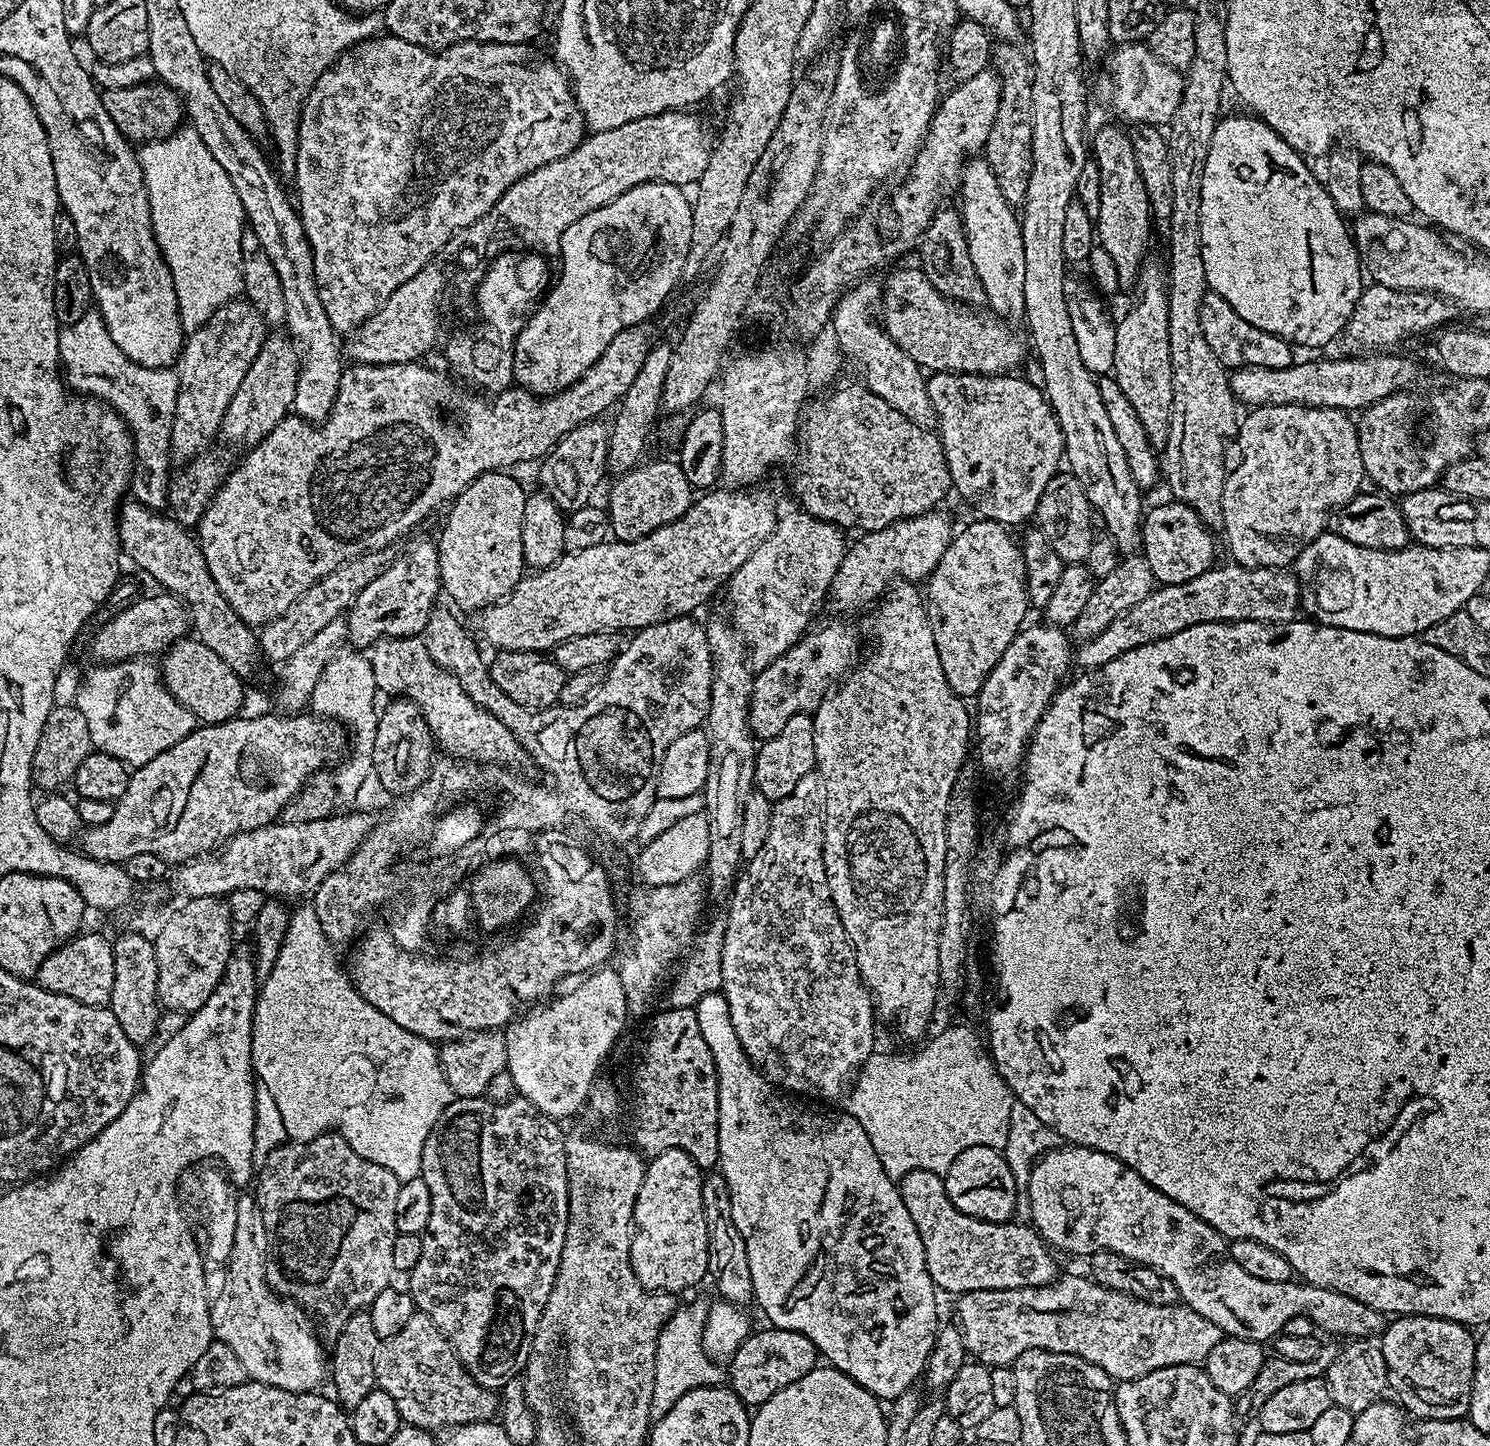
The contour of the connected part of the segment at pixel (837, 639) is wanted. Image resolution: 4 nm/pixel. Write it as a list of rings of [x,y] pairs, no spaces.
[[[836,618],[833,620],[836,620],[833,624],[828,624],[825,628],[818,629],[817,632],[812,630],[801,636],[778,659],[755,673],[752,681],[752,697],[748,707],[748,721],[752,727],[752,734],[757,741],[763,742],[774,738],[774,734],[778,734],[778,730],[782,730],[782,726],[786,726],[786,722],[790,722],[790,718],[794,718],[794,714],[799,712],[815,713],[824,697],[833,691],[837,681],[853,667],[852,655],[856,652],[856,632],[850,625],[840,621],[843,619]]]

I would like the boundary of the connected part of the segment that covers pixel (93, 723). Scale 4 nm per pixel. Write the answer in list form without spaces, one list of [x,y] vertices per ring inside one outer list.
[[[137,658],[135,660],[124,660],[120,664],[109,664],[107,666],[92,666],[88,673],[80,680],[80,685],[76,688],[76,697],[74,703],[78,710],[82,710],[82,715],[86,718],[86,723],[90,726],[90,738],[95,751],[105,752],[114,758],[118,758],[126,766],[131,766],[133,769],[141,768],[146,762],[150,762],[154,758],[158,758],[158,754],[162,754],[162,750],[170,750],[170,746],[174,746],[178,742],[182,742],[182,738],[186,738],[197,727],[198,721],[192,715],[190,710],[186,710],[186,706],[182,706],[168,692],[168,687],[165,686],[162,679],[162,672],[159,667],[152,665],[153,661],[148,658]]]

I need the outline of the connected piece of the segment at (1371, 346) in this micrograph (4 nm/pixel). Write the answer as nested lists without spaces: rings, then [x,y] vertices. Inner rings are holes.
[[[1369,283],[1363,289],[1354,306],[1354,314],[1348,319],[1346,336],[1364,350],[1388,350],[1391,344],[1414,336],[1418,332],[1428,332],[1453,323],[1454,304],[1433,292],[1407,292],[1394,290],[1381,284]]]

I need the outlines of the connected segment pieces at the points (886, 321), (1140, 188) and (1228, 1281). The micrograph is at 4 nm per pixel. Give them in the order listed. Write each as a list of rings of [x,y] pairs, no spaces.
[[[916,266],[900,268],[889,274],[888,285],[885,283],[882,288],[882,323],[894,343],[906,354],[910,354],[910,358],[914,358],[921,369],[929,373],[969,372],[980,376],[999,376],[1019,369],[1016,367],[1024,360],[1024,348],[1009,321],[1000,319],[991,311],[977,311],[975,307],[949,300],[947,296],[934,290],[926,274]]]
[[[1100,128],[1093,140],[1091,137],[1090,148],[1102,178],[1102,202],[1094,218],[1096,238],[1099,247],[1104,248],[1114,266],[1118,266],[1121,285],[1135,285],[1146,260],[1144,255],[1148,252],[1148,239],[1154,233],[1154,221],[1146,182],[1142,182],[1142,174],[1134,158],[1132,138],[1120,128]]]
[[[1057,1146],[1044,1153],[1032,1168],[1026,1191],[1028,1208],[1032,1211],[1031,1227],[1039,1232],[1045,1244],[1081,1258],[1093,1256],[1095,1252],[1122,1254],[1136,1264],[1146,1264],[1158,1270],[1170,1278],[1174,1286],[1178,1286],[1180,1300],[1202,1314],[1202,1318],[1210,1318],[1210,1322],[1214,1322],[1214,1326],[1218,1326],[1224,1336],[1268,1342],[1281,1335],[1286,1322],[1298,1315],[1308,1318],[1321,1333],[1329,1332],[1332,1336],[1343,1338],[1372,1338],[1383,1333],[1386,1327],[1385,1313],[1366,1306],[1366,1302],[1358,1302],[1358,1298],[1350,1298],[1329,1288],[1319,1288],[1295,1279],[1262,1282],[1262,1278],[1246,1274],[1246,1270],[1242,1270],[1242,1266],[1230,1258],[1229,1241],[1209,1224],[1202,1222],[1198,1214],[1186,1210],[1186,1206],[1174,1202],[1174,1198],[1162,1194],[1162,1190],[1150,1186],[1150,1182],[1146,1182],[1130,1166],[1097,1148]]]

